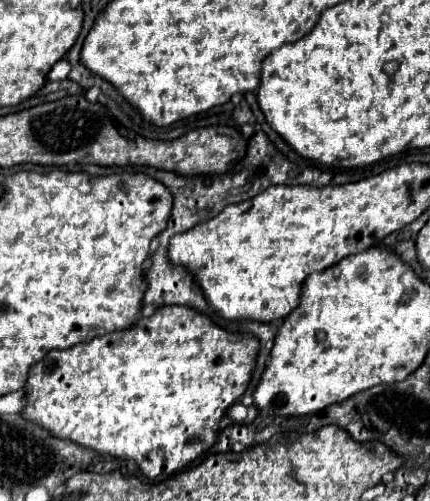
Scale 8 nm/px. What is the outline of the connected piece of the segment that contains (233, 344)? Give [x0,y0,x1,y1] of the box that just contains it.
[20,306,258,478]

